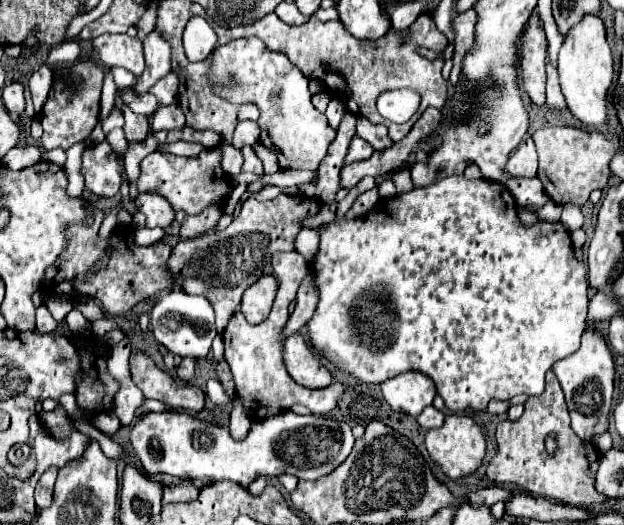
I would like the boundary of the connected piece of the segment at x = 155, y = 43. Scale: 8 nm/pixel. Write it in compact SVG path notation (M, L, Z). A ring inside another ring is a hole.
M151 32L145 38L143 46L145 46L145 72L137 78L137 84L133 88L137 94L149 92L149 88L155 82L159 82L171 72L171 46L157 32Z

